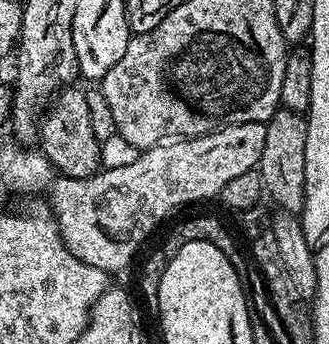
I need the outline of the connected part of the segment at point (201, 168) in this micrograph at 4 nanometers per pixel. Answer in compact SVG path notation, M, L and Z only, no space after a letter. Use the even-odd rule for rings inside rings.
M231 123L205 135L180 137L175 141L158 143L141 150L140 156L131 165L122 165L119 169L104 167L88 179L57 178L50 187L50 211L60 227L64 243L78 258L86 261L86 265L94 265L94 269L115 273L131 265L144 238L171 211L176 211L187 203L200 203L203 199L215 200L233 177L257 170L265 145L266 129L262 123Z

